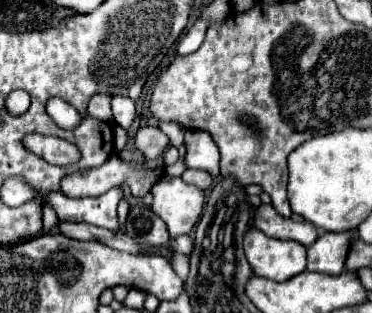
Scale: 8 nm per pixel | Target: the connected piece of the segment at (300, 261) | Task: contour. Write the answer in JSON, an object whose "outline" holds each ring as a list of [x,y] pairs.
{"outline":[[[252,228],[244,240],[244,252],[256,276],[284,282],[306,270],[306,248],[292,240],[276,240]]]}

